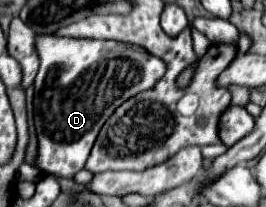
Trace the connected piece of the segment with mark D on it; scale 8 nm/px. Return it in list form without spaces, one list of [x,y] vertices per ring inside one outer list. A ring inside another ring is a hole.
[[[36,35],[40,71],[34,81],[34,125],[38,131],[38,169],[74,177],[84,169],[90,149],[106,119],[130,97],[152,89],[166,73],[166,63],[136,45],[112,39]]]

